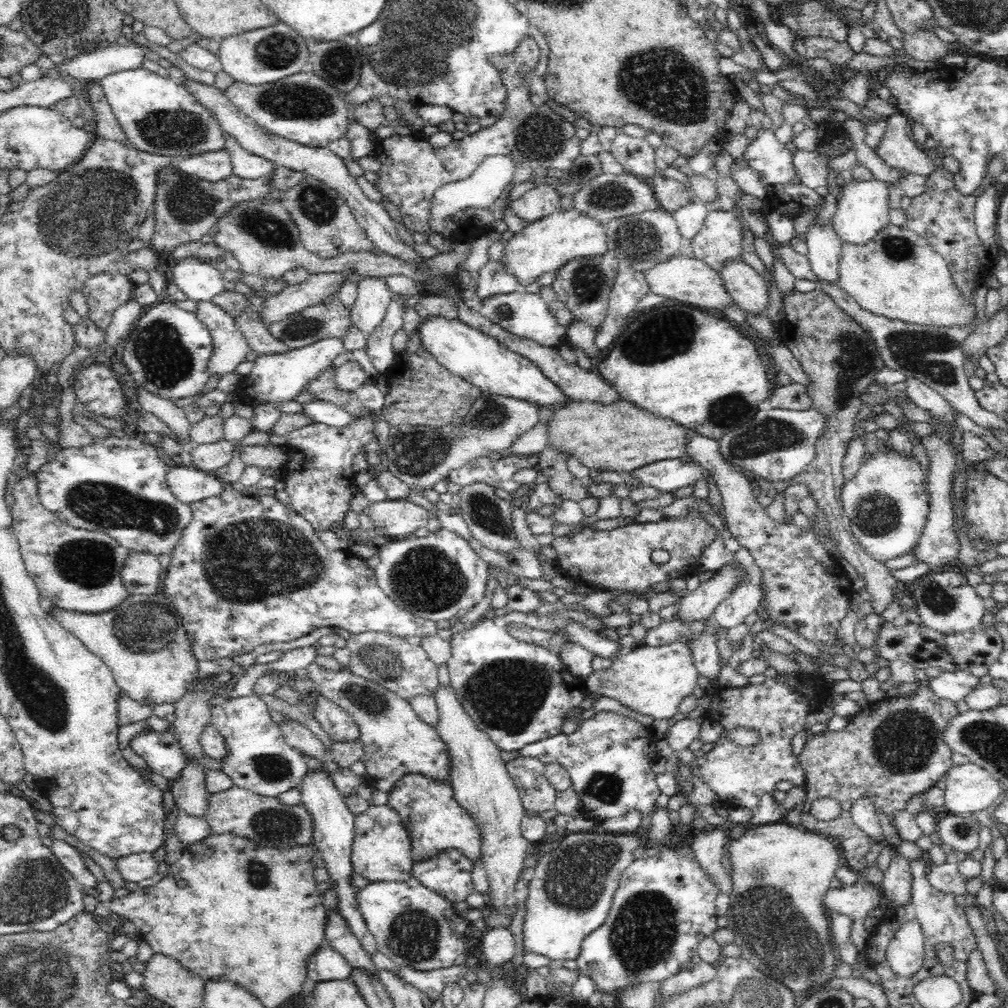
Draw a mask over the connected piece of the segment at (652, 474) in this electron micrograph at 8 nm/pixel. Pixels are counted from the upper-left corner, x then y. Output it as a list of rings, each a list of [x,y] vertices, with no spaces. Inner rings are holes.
[[[681,458],[662,459],[629,472],[629,476],[636,477],[643,486],[652,486],[661,493],[691,486],[707,475],[709,471],[698,462],[682,462]]]

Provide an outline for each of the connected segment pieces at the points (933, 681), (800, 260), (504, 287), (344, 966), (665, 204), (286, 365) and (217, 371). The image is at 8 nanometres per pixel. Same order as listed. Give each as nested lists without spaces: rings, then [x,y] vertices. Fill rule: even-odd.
[[[962,670],[941,672],[936,678],[930,678],[930,691],[936,697],[953,703],[966,700],[966,696],[980,684],[978,677]]]
[[[769,225],[765,239],[769,242],[772,254],[775,257],[778,256],[778,259],[784,263],[784,266],[788,268],[788,271],[792,273],[796,279],[806,279],[815,282],[817,284],[817,288],[821,288],[821,284],[819,282],[820,279],[813,272],[809,259],[796,252],[790,243],[780,245],[776,242]]]
[[[486,262],[479,270],[479,275],[474,296],[478,300],[477,306],[480,306],[485,298],[502,293],[508,294],[521,289],[520,282],[501,262]]]
[[[325,943],[308,958],[305,967],[307,980],[317,983],[349,978],[353,966]]]
[[[658,175],[650,183],[654,197],[658,200],[659,207],[673,214],[682,206],[690,204],[692,196],[682,182]]]
[[[327,338],[314,342],[307,347],[291,349],[284,354],[262,354],[254,360],[250,374],[243,376],[244,382],[238,386],[238,397],[250,402],[249,406],[254,408],[255,418],[250,421],[252,431],[261,430],[270,434],[269,430],[274,423],[280,420],[282,413],[276,404],[290,402],[298,392],[304,390],[305,386],[313,381],[325,368],[332,365],[332,360],[338,354],[344,353],[343,339]],[[260,402],[265,402],[260,404]]]
[[[198,301],[195,313],[212,337],[213,352],[208,362],[210,377],[234,372],[240,362],[246,361],[246,352],[250,349],[247,339],[236,327],[234,317],[212,301]]]

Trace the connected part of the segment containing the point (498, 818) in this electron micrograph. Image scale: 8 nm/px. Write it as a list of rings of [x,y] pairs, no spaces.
[[[450,685],[439,686],[438,692],[433,695],[439,712],[439,721],[436,730],[440,739],[446,742],[446,751],[450,751],[450,763],[452,769],[449,772],[449,783],[454,791],[454,798],[458,804],[467,810],[467,813],[474,819],[480,827],[481,832],[481,856],[483,864],[486,865],[486,876],[490,882],[490,889],[486,894],[491,909],[507,910],[506,914],[513,914],[516,903],[519,902],[515,896],[515,886],[522,871],[524,858],[533,847],[523,836],[520,830],[522,818],[524,816],[524,805],[522,804],[518,788],[510,779],[506,770],[506,762],[502,760],[500,750],[493,745],[490,738],[478,729],[472,717],[462,708],[462,703],[458,701],[454,688]]]

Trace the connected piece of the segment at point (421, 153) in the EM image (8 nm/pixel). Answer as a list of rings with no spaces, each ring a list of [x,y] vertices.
[[[525,36],[518,43],[513,53],[504,55],[504,58],[499,58],[496,66],[501,72],[504,86],[508,86],[508,88],[506,88],[505,109],[502,111],[498,122],[493,126],[482,127],[478,132],[474,132],[474,134],[470,134],[469,136],[467,135],[462,140],[453,140],[446,147],[431,146],[426,139],[418,135],[399,136],[396,133],[389,138],[378,141],[374,157],[382,163],[382,167],[377,172],[378,182],[375,184],[375,189],[397,206],[402,214],[411,217],[412,230],[426,235],[432,233],[428,220],[434,194],[446,184],[470,178],[480,167],[480,164],[490,156],[506,156],[515,163],[516,168],[513,182],[510,185],[511,188],[519,185],[520,182],[537,179],[534,173],[537,168],[555,168],[564,174],[570,171],[574,160],[580,155],[580,144],[582,143],[575,136],[575,126],[564,121],[559,114],[560,110],[554,111],[547,103],[544,103],[542,106],[536,106],[530,102],[530,93],[527,89],[527,86],[530,84],[527,84],[527,74],[530,69],[532,71],[535,69],[539,54],[540,49],[537,42],[532,37]]]

